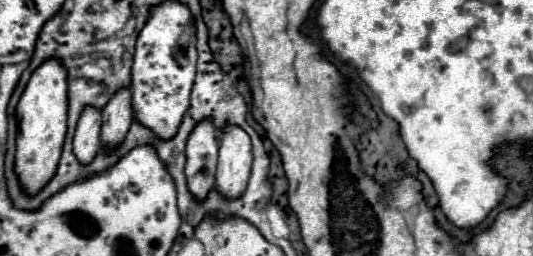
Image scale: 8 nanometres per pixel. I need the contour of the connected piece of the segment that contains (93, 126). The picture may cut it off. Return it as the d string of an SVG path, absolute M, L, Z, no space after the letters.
M84 107L76 135L74 135L74 153L80 163L90 163L100 149L100 127L102 127L102 115L96 107Z

